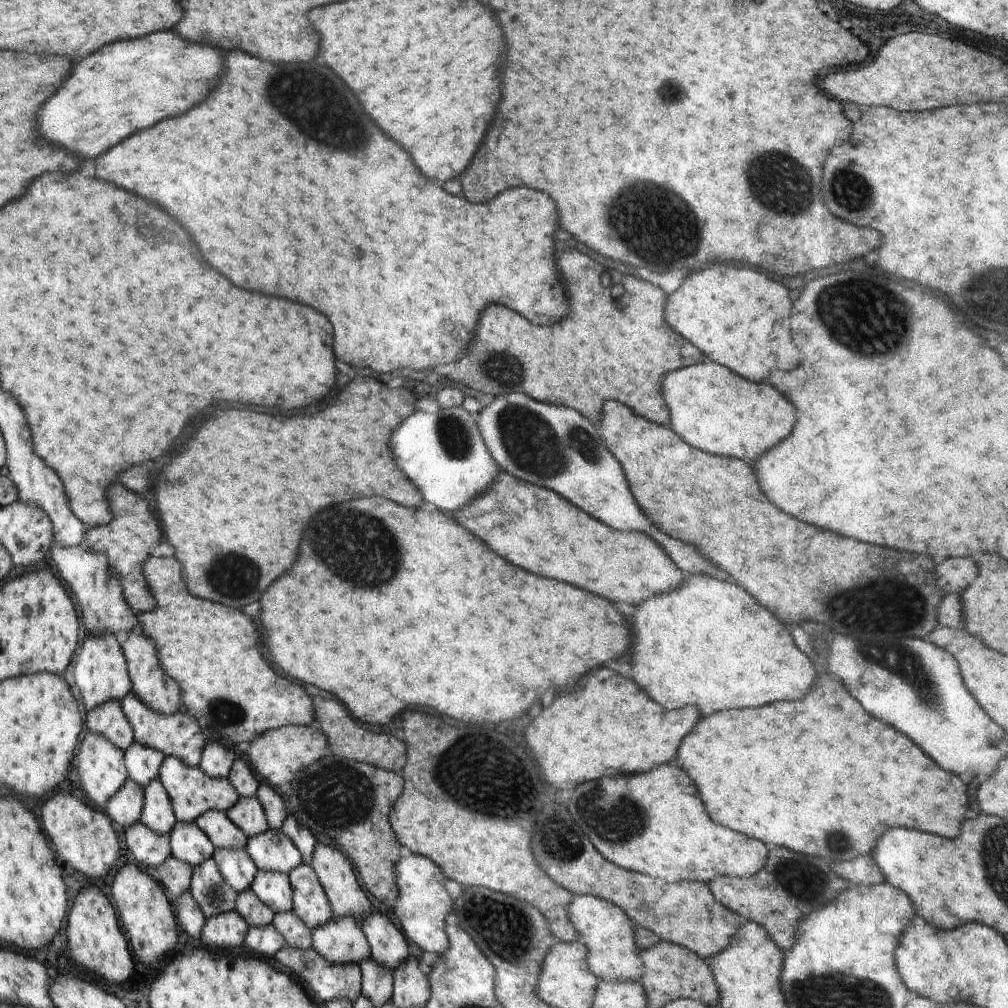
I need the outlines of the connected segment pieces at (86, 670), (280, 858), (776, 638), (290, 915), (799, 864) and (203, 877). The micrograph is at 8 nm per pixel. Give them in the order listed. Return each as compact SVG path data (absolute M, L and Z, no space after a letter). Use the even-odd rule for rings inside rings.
M110 631L85 636L72 666L72 680L74 688L80 693L81 701L84 702L86 712L106 701L122 702L123 698L134 690L124 650L120 650L114 634Z
M268 828L263 833L251 836L245 849L259 870L288 875L292 869L303 864L302 854L281 828Z
M685 574L680 590L642 602L634 616L634 680L652 700L668 709L698 706L702 716L718 710L764 706L776 700L800 700L817 683L815 664L796 646L777 616L758 604L740 586L708 575Z
M294 910L276 913L272 923L286 939L287 945L299 949L313 946L311 930L299 919Z
M780 846L770 848L764 868L755 875L748 878L722 875L710 882L710 890L718 902L738 913L740 918L763 926L784 952L793 947L801 919L825 907L827 902L839 898L839 894L848 886L850 883L836 874L828 860L784 850ZM762 886L764 886L764 902L762 902Z
M213 857L193 868L189 891L206 919L234 911L238 904L237 892L222 878Z

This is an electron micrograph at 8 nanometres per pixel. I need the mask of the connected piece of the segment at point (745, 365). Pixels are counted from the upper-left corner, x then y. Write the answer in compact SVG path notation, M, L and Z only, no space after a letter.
M714 264L700 274L688 276L684 284L668 296L666 322L712 362L724 364L732 372L752 382L768 378L770 370L792 370L804 358L792 342L788 290L762 272Z

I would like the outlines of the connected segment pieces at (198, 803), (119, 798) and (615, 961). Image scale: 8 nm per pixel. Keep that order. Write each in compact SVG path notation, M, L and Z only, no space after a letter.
M166 756L158 777L168 793L175 817L185 823L195 822L196 818L207 810L226 812L241 797L228 777L208 776L199 766L193 767L178 757Z
M128 778L128 786L124 786L124 790L120 790L120 794L116 794L116 798L107 803L108 806L104 806L107 814L124 831L140 821L146 804L146 791L134 779Z
M574 895L568 905L570 922L588 949L587 963L592 974L605 981L639 981L644 972L636 944L635 924L614 903L592 895Z

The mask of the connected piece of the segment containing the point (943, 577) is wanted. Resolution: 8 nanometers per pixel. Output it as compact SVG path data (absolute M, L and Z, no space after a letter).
M948 558L936 568L938 586L948 593L962 592L976 580L978 568L972 558Z

